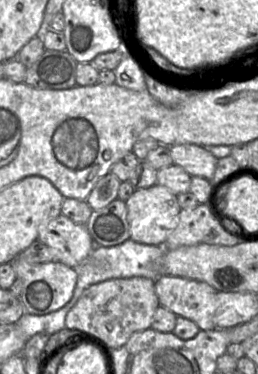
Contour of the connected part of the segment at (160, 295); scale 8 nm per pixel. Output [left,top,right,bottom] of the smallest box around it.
[154,275,217,330]

